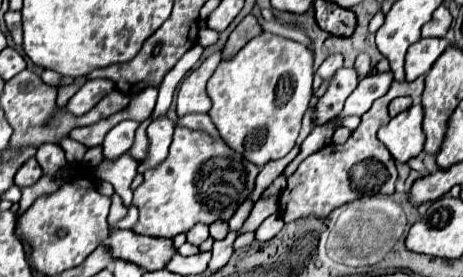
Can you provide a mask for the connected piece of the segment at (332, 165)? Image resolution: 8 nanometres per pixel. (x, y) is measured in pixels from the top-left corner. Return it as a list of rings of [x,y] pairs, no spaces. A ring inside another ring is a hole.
[[[393,82],[391,90],[373,102],[373,106],[361,116],[361,124],[357,130],[353,130],[351,138],[343,146],[327,144],[321,150],[307,156],[297,172],[287,178],[287,188],[279,196],[279,210],[281,218],[285,222],[295,222],[299,218],[307,216],[329,216],[331,210],[353,202],[363,196],[375,196],[375,194],[393,194],[395,192],[395,180],[397,180],[397,168],[395,158],[391,152],[387,152],[387,146],[379,142],[377,130],[385,126],[391,118],[387,114],[387,106],[397,96],[417,96],[423,92],[423,82],[411,82],[401,84]],[[371,162],[377,164],[377,172],[371,176]]]

